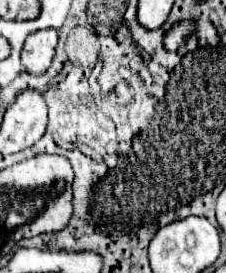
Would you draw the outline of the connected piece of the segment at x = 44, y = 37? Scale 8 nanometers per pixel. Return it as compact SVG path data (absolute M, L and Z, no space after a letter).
M55 28L37 30L35 34L29 34L23 46L23 54L21 54L21 62L25 70L31 74L43 74L43 70L51 66L57 40L59 40L59 34Z

